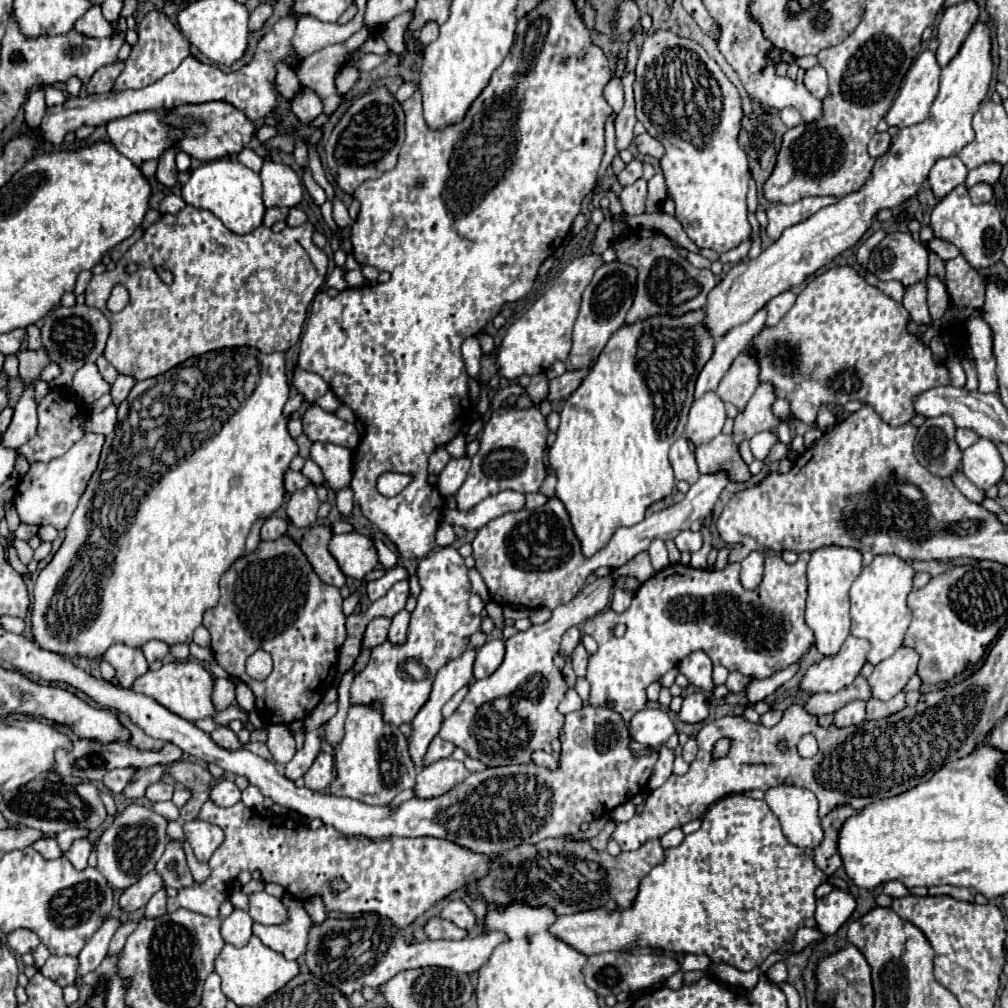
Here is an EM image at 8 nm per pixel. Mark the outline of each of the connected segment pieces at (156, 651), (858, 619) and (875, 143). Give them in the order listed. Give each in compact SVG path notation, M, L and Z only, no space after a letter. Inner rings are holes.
M149 641L141 647L147 663L153 663L157 659L163 659L167 653L169 653L169 645L167 643L161 643L161 641Z
M875 555L869 567L863 567L849 591L851 601L851 633L871 641L867 661L877 665L891 657L897 647L903 645L903 637L911 623L911 609L907 607L907 595L913 591L915 569L911 563L897 555Z
M887 131L885 133L875 133L873 139L869 141L869 155L881 157L889 149L889 143L891 143L891 135Z

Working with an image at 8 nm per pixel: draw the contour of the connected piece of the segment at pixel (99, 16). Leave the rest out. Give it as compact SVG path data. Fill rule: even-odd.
M93 5L75 25L77 31L89 37L109 37L113 33L113 25L103 17L103 11L99 5Z

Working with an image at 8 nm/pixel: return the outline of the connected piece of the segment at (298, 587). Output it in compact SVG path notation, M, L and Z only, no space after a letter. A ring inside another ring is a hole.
M283 535L277 541L261 541L259 547L237 559L221 577L221 599L215 609L209 609L203 617L203 625L211 633L211 649L215 661L233 677L245 681L255 693L255 707L265 725L291 723L303 719L323 699L337 673L337 653L345 641L345 615L341 611L343 597L337 587L325 585L301 547ZM257 649L267 651L273 657L273 671L265 681L255 681L245 671L245 661Z

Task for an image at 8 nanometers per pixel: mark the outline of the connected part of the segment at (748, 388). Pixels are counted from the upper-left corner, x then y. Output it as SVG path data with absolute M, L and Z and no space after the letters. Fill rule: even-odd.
M743 351L733 361L727 375L721 379L717 393L721 395L723 401L731 401L741 411L757 387L759 387L759 359L753 351Z

